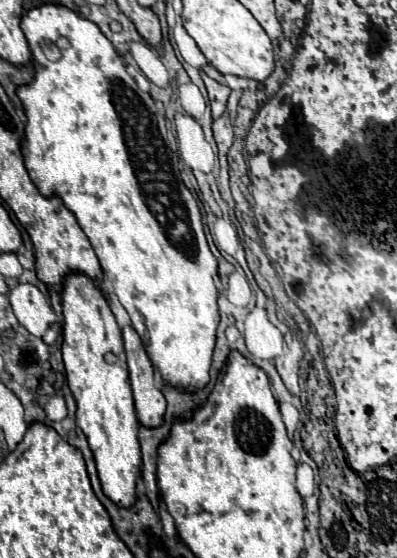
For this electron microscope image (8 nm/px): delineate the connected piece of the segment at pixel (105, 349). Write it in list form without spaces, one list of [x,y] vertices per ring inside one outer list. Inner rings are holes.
[[[70,275],[64,281],[62,309],[62,355],[68,387],[76,399],[76,425],[84,431],[94,453],[104,495],[118,507],[128,509],[136,503],[136,479],[140,475],[142,453],[138,443],[138,419],[128,379],[122,333],[116,325],[104,293],[86,275]],[[108,353],[114,355],[112,363],[104,359]]]

